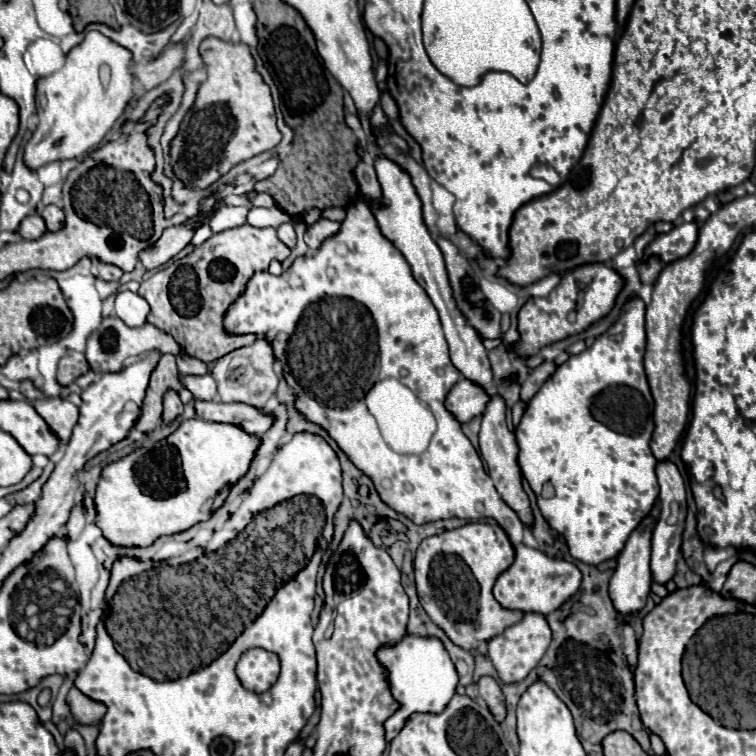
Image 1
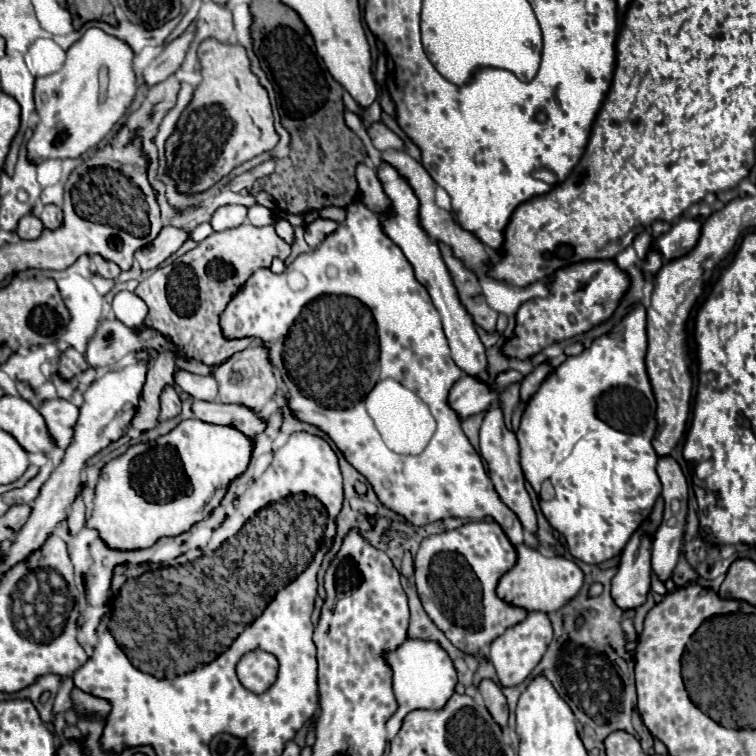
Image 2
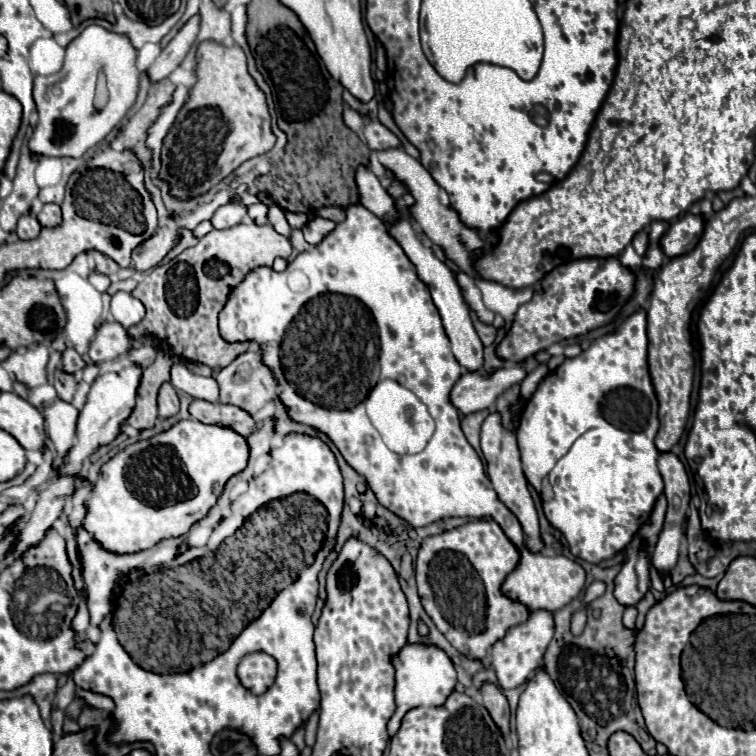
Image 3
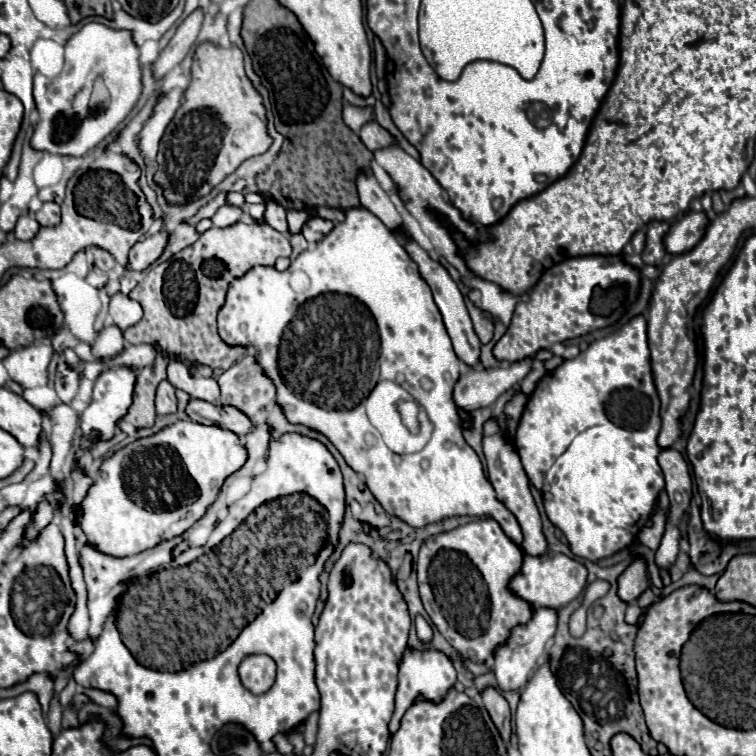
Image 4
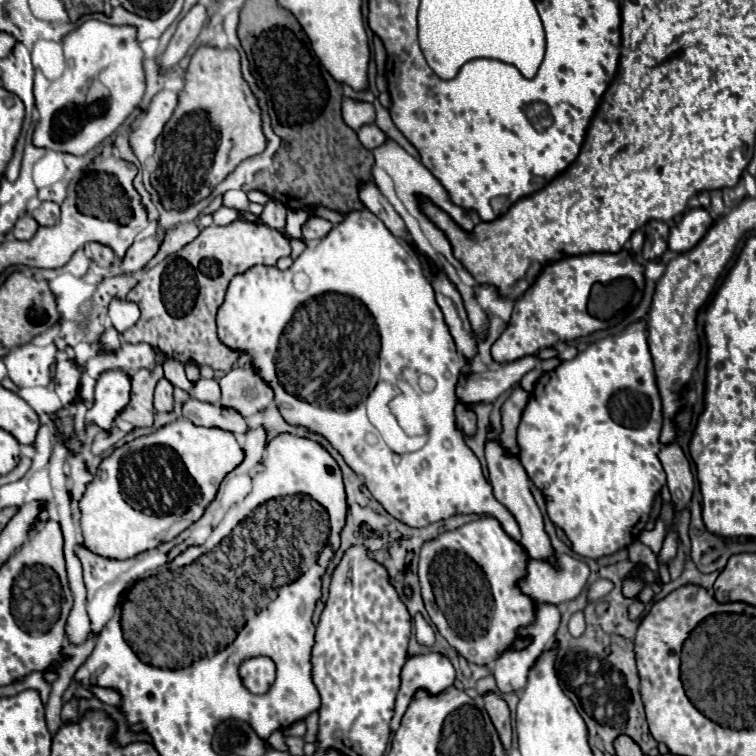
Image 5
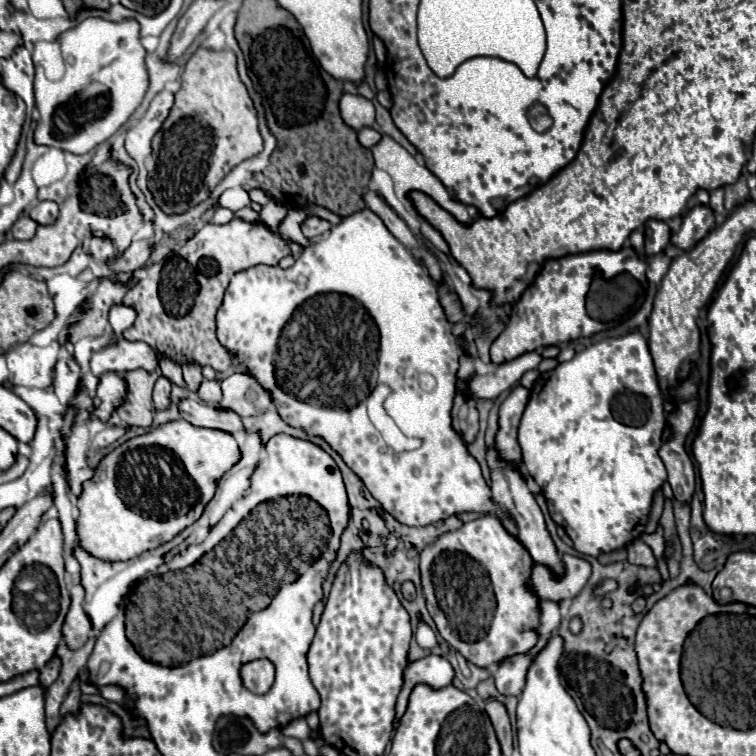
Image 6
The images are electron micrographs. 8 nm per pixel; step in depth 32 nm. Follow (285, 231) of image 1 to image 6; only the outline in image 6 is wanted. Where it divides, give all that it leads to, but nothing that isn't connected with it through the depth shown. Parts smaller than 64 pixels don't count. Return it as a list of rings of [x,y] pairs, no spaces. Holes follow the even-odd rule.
[[[270,200],[270,202],[262,208],[262,212],[260,212],[260,220],[262,220],[268,228],[276,230],[276,228],[282,224],[282,220],[286,218],[286,212],[288,212],[288,208],[284,208],[284,204],[280,204],[280,202],[276,202],[276,200]]]

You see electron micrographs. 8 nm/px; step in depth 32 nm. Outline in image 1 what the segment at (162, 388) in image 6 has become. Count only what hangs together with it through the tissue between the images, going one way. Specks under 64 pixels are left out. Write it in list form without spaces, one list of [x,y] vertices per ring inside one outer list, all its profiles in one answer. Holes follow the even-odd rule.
[[[174,390],[166,392],[166,396],[164,396],[164,414],[162,414],[162,420],[164,420],[166,424],[170,424],[170,422],[174,422],[174,418],[180,416],[182,412],[184,412],[184,404],[180,402],[178,394],[176,394]]]

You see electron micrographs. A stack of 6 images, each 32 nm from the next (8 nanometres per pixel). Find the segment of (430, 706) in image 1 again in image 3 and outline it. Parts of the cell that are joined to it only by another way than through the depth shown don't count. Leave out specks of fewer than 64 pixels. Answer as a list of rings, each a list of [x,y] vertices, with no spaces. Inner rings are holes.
[[[408,642],[404,648],[400,648],[398,654],[392,656],[392,666],[396,668],[396,688],[394,688],[396,712],[388,722],[388,736],[390,738],[398,732],[400,722],[408,710],[418,708],[418,706],[436,708],[436,706],[444,704],[444,700],[452,694],[452,690],[456,686],[456,670],[452,666],[452,660],[448,658],[448,654],[444,650],[440,650],[434,644]]]

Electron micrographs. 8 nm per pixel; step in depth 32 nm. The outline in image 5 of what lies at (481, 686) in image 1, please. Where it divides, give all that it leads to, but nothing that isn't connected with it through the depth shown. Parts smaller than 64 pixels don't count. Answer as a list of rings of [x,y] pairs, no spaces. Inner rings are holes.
[[[486,692],[484,694],[484,704],[486,704],[486,712],[490,714],[498,734],[500,734],[500,740],[504,744],[504,750],[506,754],[510,752],[510,740],[512,740],[512,728],[510,728],[510,710],[508,710],[508,704],[500,698],[500,694],[496,692]]]

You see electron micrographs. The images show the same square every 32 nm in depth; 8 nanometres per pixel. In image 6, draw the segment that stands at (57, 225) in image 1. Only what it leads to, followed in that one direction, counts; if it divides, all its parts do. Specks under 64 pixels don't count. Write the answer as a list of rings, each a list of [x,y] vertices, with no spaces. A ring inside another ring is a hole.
[[[40,202],[36,208],[30,210],[30,216],[38,224],[54,224],[58,218],[58,204],[56,202]]]

